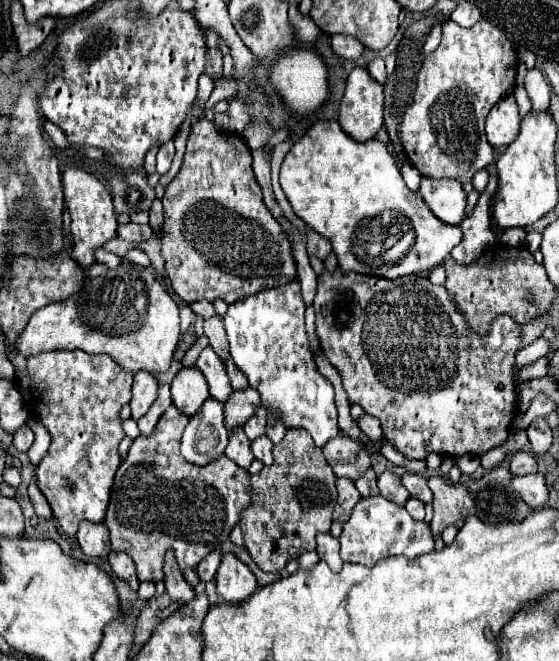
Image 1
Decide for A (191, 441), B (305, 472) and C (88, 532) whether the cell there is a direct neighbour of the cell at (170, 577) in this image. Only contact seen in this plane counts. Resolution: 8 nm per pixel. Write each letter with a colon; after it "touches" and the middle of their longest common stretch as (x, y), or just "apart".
A: apart
B: apart
C: apart

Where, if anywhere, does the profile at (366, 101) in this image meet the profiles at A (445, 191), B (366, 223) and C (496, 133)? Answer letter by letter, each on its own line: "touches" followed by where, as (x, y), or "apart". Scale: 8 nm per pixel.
A: apart
B: touches (349, 135)
C: apart

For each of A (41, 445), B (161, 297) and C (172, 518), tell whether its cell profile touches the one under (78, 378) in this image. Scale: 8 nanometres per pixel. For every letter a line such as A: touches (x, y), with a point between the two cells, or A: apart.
A: touches (47, 431)
B: touches (78, 349)
C: touches (110, 491)

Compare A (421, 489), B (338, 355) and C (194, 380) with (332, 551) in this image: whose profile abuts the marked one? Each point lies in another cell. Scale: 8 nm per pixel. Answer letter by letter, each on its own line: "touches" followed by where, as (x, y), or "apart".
A: apart
B: apart
C: apart

